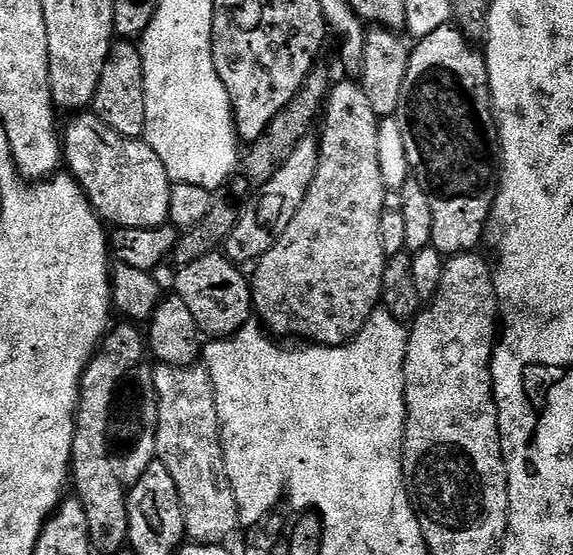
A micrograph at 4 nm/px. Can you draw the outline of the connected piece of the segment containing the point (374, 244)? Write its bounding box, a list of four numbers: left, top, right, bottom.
[251,82,387,347]

